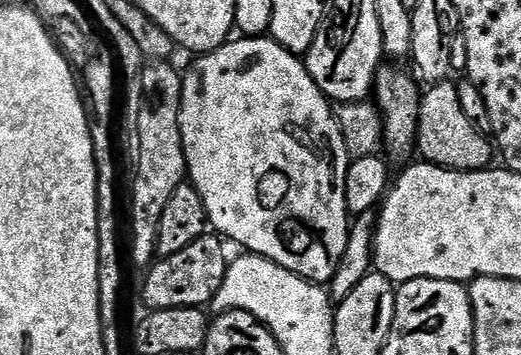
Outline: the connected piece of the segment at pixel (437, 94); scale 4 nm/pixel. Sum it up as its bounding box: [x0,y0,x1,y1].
[416,79,496,173]

